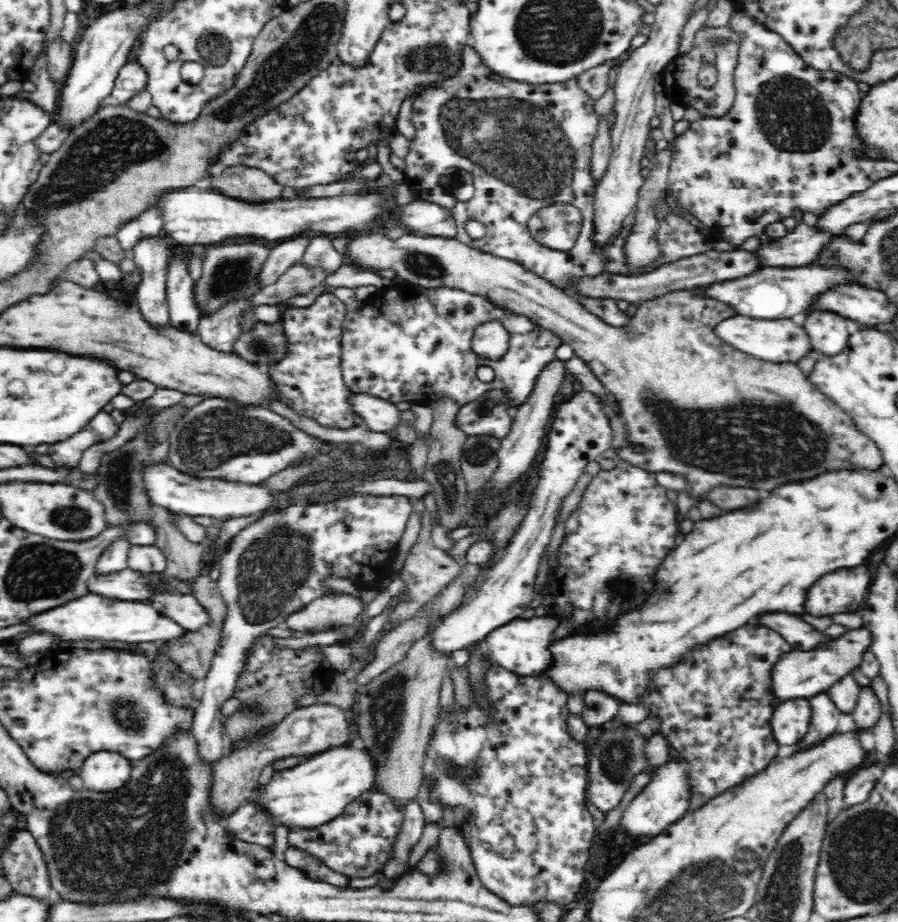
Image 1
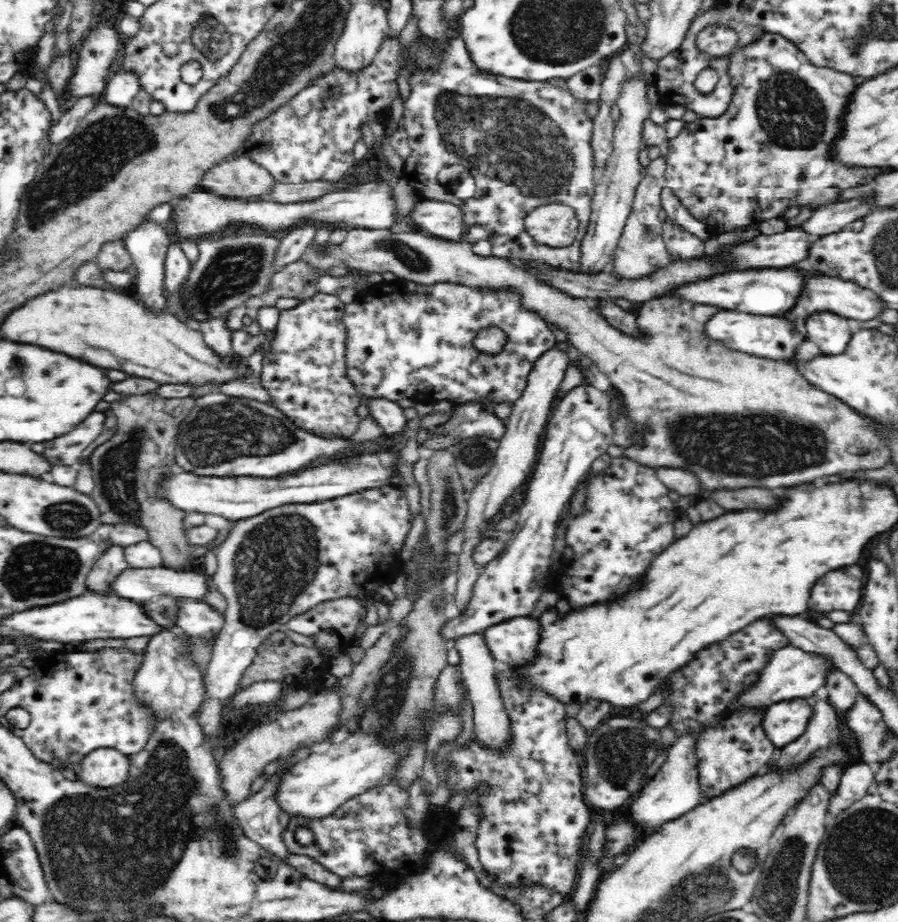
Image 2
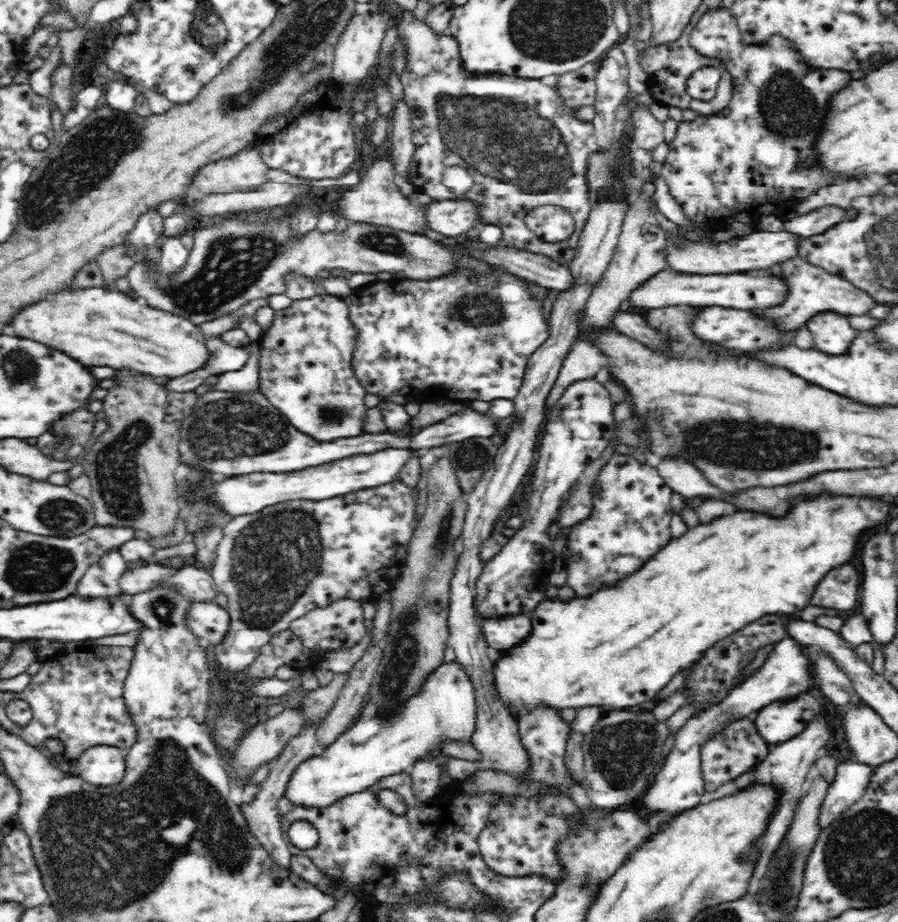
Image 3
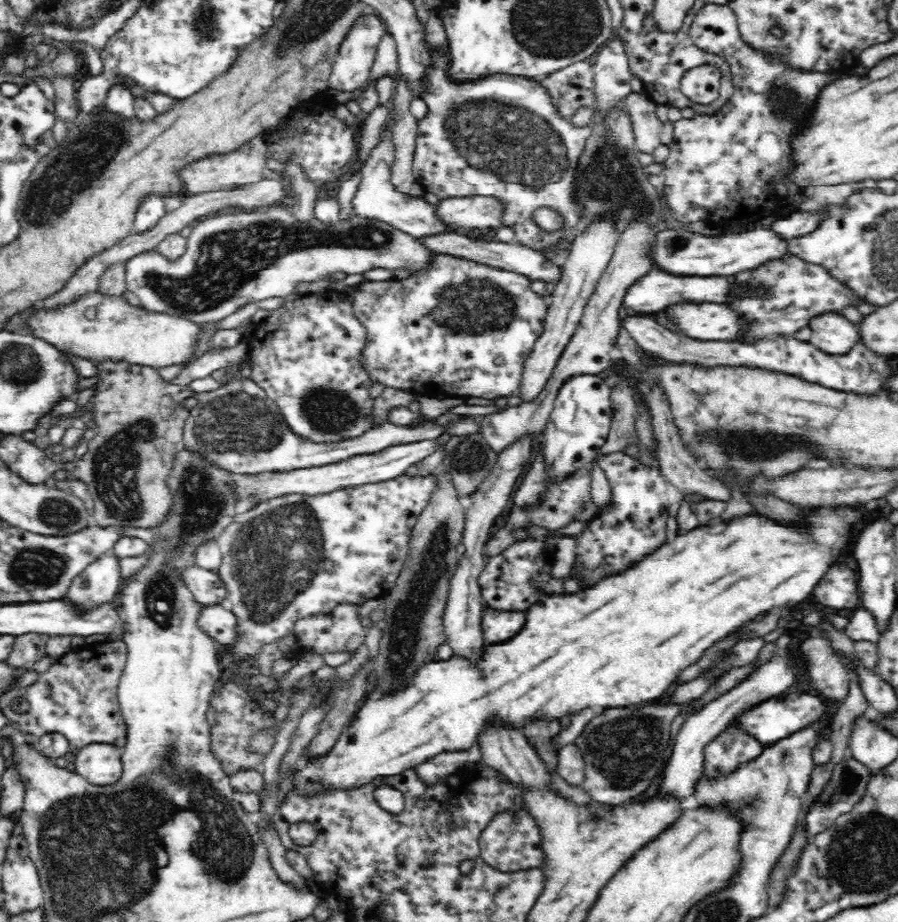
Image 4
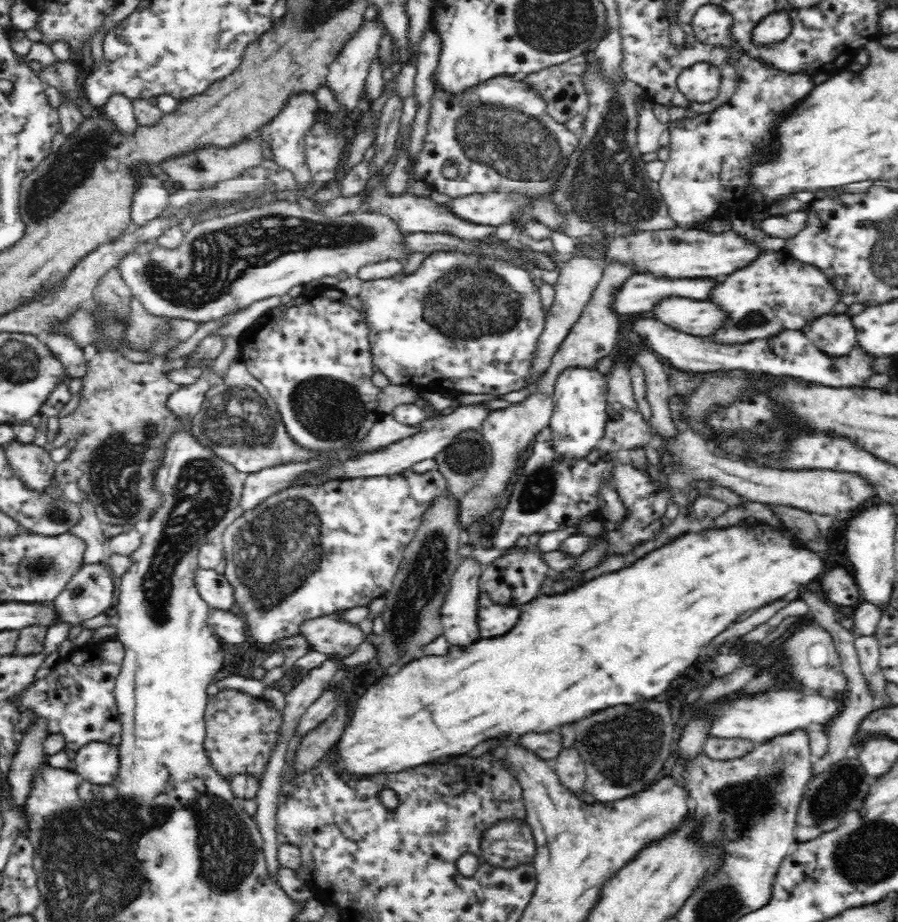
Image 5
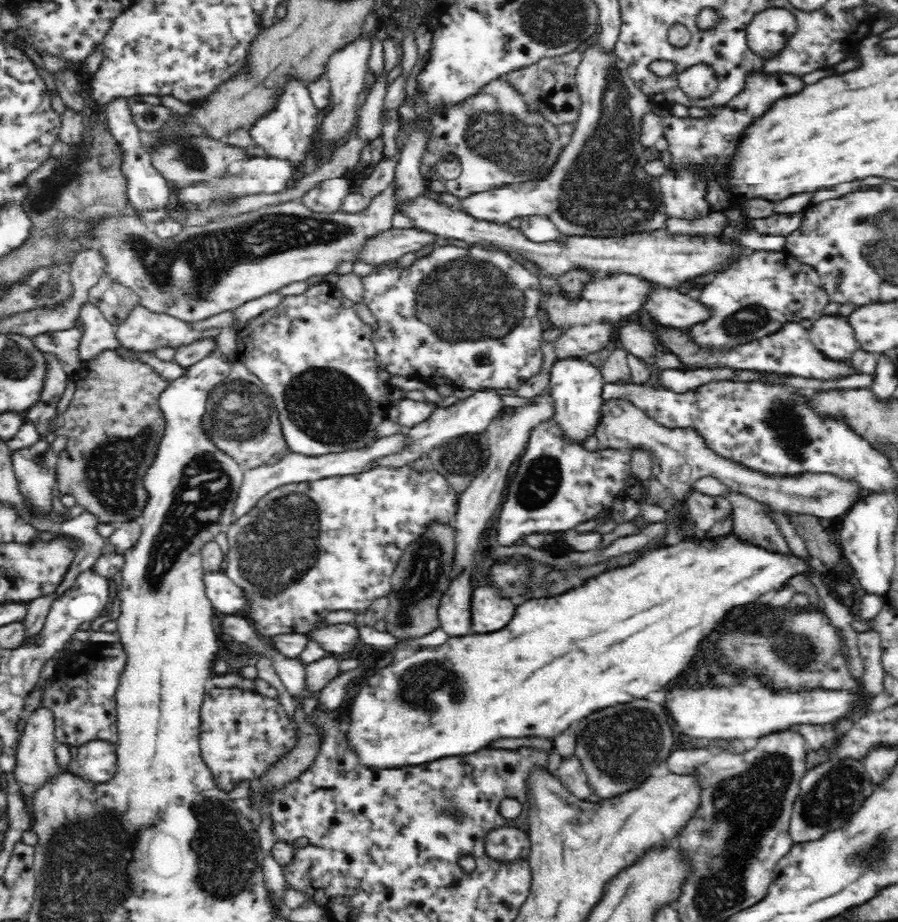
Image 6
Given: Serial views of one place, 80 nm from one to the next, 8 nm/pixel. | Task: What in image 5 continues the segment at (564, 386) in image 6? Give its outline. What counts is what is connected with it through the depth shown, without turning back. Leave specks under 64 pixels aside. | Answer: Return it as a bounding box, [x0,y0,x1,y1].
[549,365,608,457]

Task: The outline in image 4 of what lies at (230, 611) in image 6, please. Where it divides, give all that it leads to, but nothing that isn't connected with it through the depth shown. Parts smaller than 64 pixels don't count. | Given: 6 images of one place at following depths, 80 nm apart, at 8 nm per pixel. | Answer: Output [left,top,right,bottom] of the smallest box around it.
[183,565,228,607]

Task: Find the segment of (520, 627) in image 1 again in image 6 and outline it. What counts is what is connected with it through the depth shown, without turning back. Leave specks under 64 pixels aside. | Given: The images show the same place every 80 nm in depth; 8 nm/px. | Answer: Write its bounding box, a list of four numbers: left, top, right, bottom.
[469,586,516,634]

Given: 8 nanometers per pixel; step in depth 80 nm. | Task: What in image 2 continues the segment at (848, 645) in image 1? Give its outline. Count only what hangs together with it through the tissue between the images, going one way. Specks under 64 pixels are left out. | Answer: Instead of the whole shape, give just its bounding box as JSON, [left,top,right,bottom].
[733,643,832,710]

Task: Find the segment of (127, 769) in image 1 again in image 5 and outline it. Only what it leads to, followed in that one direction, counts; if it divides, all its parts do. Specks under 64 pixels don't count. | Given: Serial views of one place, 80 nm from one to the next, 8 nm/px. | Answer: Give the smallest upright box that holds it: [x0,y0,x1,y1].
[76,742,119,784]

